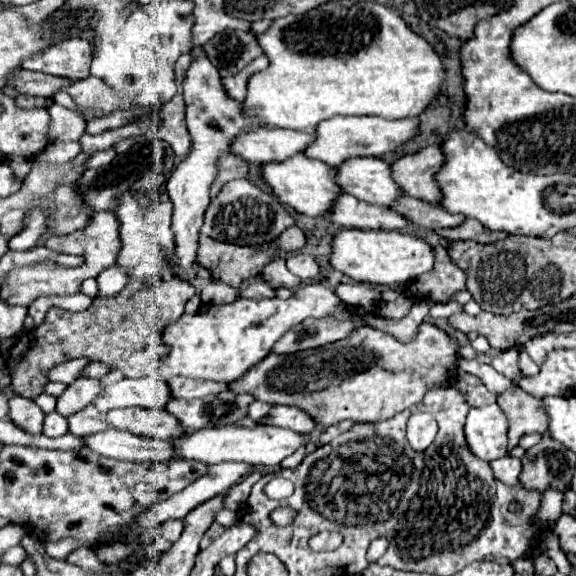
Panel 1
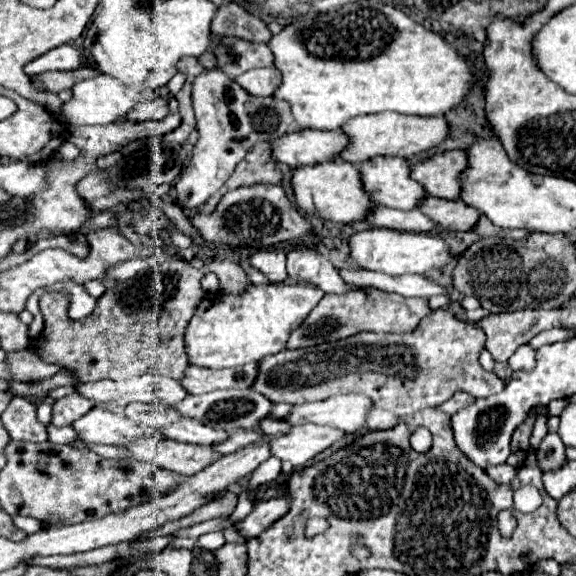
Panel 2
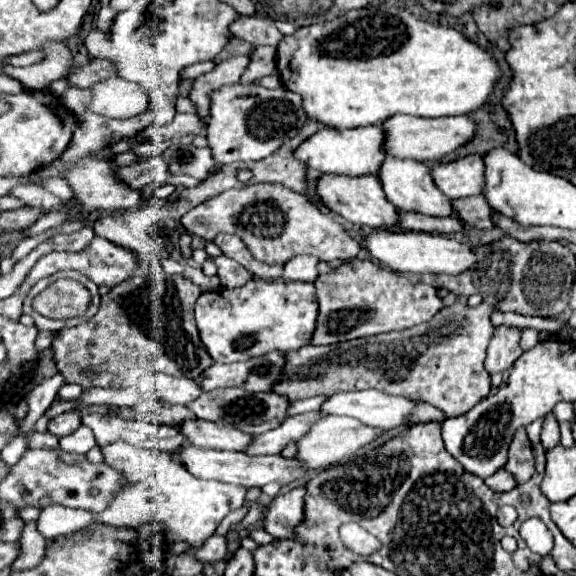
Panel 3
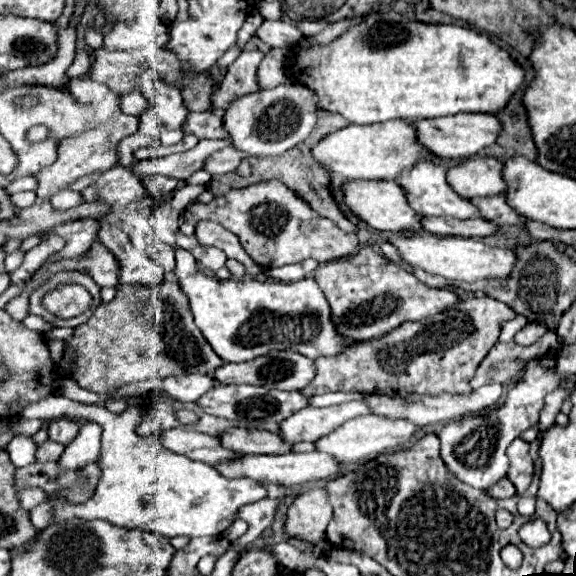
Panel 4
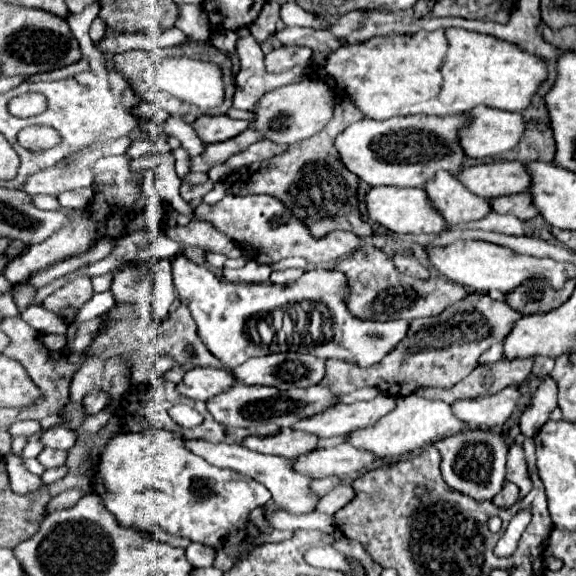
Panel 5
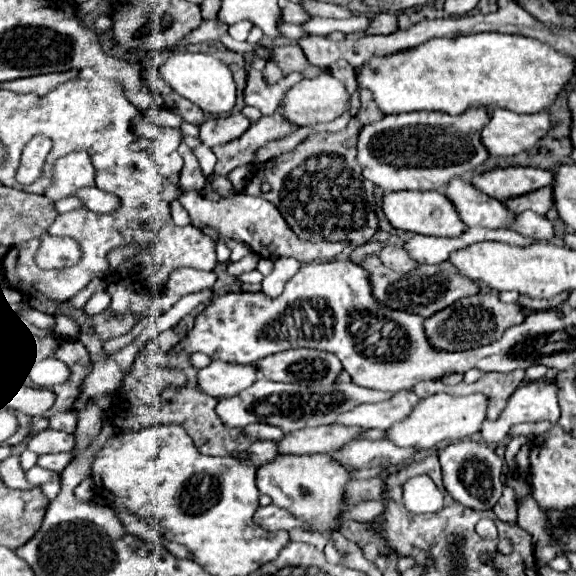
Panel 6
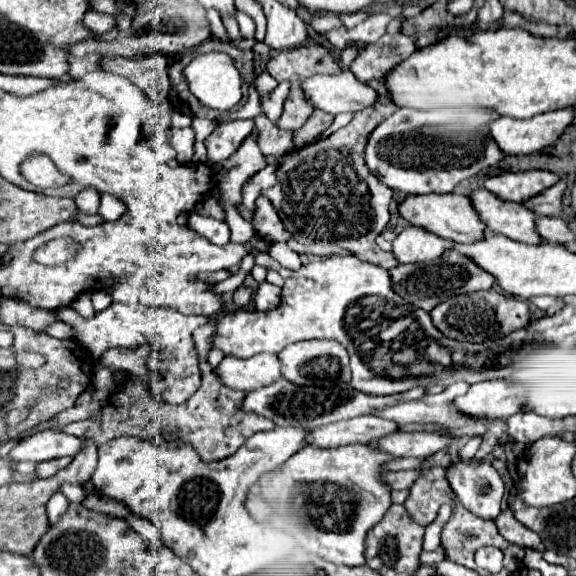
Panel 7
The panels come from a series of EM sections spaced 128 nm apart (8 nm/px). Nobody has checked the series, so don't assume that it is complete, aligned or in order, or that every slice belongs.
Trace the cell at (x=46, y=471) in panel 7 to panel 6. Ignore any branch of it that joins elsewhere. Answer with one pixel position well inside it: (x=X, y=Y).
(x=56, y=463)

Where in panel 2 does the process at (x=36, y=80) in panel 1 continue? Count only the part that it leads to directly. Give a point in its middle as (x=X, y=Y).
(x=55, y=82)

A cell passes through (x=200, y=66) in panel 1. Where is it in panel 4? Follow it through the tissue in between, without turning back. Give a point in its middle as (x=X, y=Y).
(x=267, y=123)

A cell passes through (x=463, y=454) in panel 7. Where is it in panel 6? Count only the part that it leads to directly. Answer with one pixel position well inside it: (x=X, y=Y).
(x=538, y=401)

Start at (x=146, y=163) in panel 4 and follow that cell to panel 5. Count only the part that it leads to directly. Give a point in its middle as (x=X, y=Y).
(x=217, y=154)

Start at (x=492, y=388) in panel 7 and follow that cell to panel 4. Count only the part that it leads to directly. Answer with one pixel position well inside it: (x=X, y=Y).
(x=367, y=437)

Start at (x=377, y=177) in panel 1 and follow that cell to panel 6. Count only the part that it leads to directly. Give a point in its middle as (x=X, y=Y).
(x=476, y=208)

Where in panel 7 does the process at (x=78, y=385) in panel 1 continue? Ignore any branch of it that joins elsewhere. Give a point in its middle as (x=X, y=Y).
(x=42, y=447)

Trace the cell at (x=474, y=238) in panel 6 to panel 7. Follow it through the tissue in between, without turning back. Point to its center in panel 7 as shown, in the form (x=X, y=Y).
(x=415, y=244)

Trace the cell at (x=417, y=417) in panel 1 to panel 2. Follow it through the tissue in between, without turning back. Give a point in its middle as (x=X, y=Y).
(x=421, y=440)

